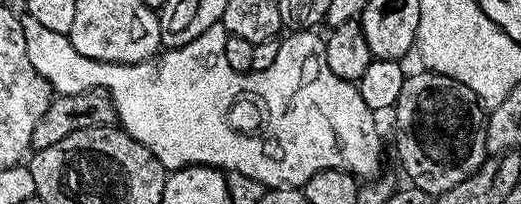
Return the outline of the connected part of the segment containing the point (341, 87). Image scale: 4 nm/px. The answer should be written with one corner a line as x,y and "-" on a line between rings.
23,16
20,17
19,23
25,36
25,48
29,52
29,64
33,64
33,68
37,68
37,72
41,76
45,76
45,80
56,95
76,94
82,90
96,88
106,90
111,96
111,102
115,105
115,117
118,125
126,130
129,136
133,136
133,140
145,144
145,148
149,148
149,152
153,152
153,156
157,156
157,160
161,160
161,164
169,172
180,170
186,166
213,166
216,170
224,172
241,172
241,176
250,176
251,179
260,182
264,188
301,188
307,183
309,176
317,176
317,172
325,172
326,170
344,170
360,180
374,179
382,171
379,169
383,166
383,138
379,135
378,124
375,123
376,111
371,110
369,104
365,104
365,100
361,100
361,92
356,83
341,80
341,76
335,75
329,69
329,64
323,58
323,42
319,40
315,42
314,37
317,36
315,30
292,33
290,35
291,42
284,41
282,43
277,52
277,60
273,60
273,64
269,64
269,68
242,74
241,72
233,72
233,68
227,66
225,40
229,35
222,24
206,28
203,35
197,36
196,40
190,40
183,47
164,49
158,57
137,64
113,64
112,62
89,60
89,56
81,56
81,52
77,52
77,48
73,48
68,35
52,32
37,20

